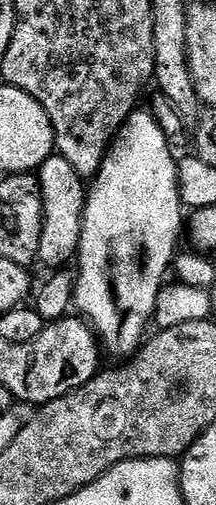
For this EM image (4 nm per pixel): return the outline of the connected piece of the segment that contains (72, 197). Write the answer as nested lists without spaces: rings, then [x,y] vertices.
[[[57,152],[43,161],[37,171],[37,177],[43,197],[43,227],[37,262],[38,265],[51,266],[50,268],[63,268],[68,265],[70,258],[72,261],[79,253],[88,187],[85,185],[85,179],[73,168],[73,164],[69,164],[69,160],[65,160]]]

